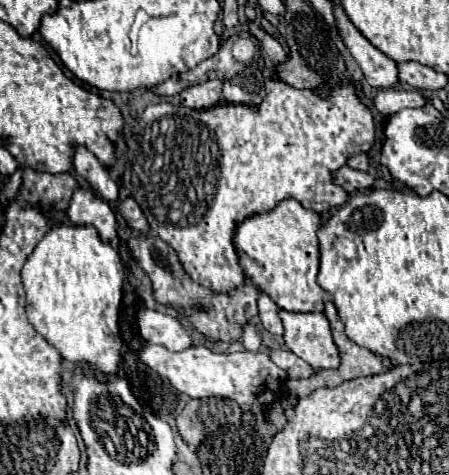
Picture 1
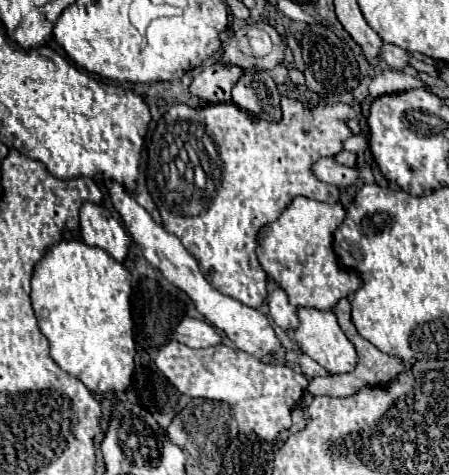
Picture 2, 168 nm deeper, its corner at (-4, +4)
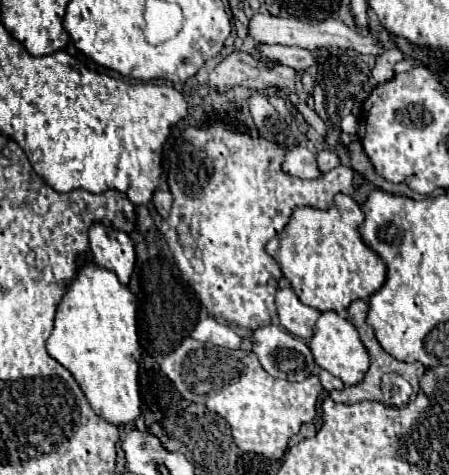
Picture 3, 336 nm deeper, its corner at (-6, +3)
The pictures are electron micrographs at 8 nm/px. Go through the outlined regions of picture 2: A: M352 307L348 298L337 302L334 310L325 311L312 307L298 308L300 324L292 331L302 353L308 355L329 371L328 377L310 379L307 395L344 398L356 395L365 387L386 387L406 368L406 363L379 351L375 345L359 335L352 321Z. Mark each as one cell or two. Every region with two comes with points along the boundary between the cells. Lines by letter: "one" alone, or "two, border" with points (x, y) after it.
A: two, border (334, 310), (338, 325), (356, 350), (357, 361), (351, 371), (330, 374)

